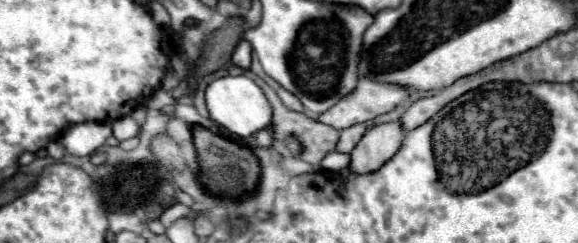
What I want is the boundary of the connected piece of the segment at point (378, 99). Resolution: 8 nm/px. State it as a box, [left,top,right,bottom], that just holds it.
[316,77,408,129]

